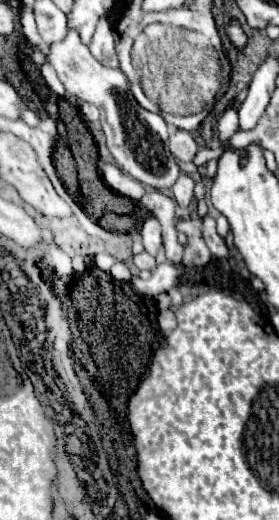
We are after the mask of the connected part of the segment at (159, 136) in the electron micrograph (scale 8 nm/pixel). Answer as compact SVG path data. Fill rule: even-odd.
M70 28L62 42L50 44L48 52L42 52L38 46L32 46L32 62L38 68L42 68L44 64L52 66L70 94L98 106L108 150L124 174L154 188L170 188L176 182L180 168L172 152L168 152L168 126L164 118L160 114L140 108L130 92L124 72L120 68L102 66L92 56L88 46L80 40L76 30Z

